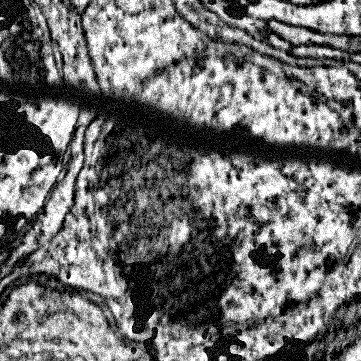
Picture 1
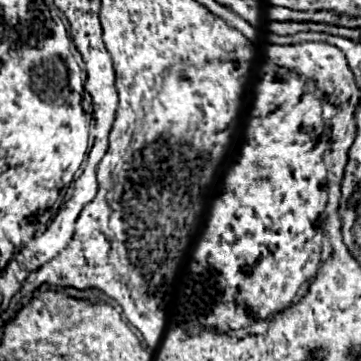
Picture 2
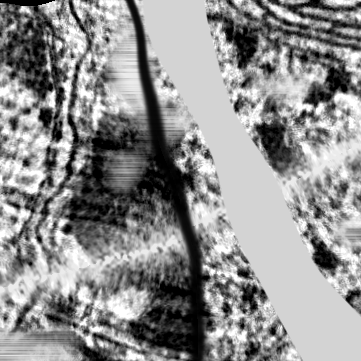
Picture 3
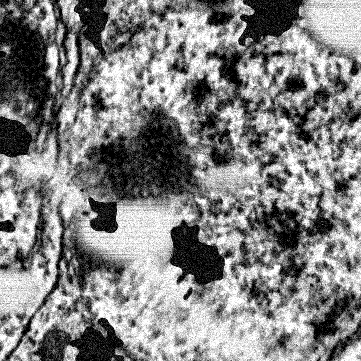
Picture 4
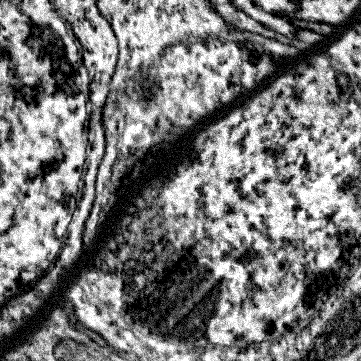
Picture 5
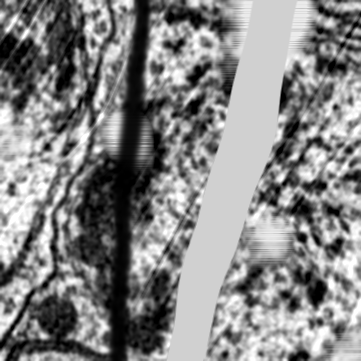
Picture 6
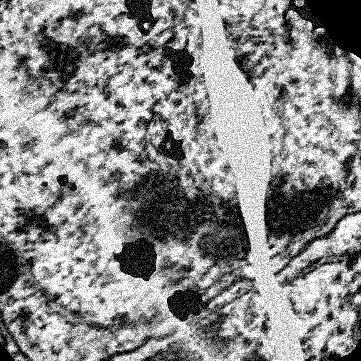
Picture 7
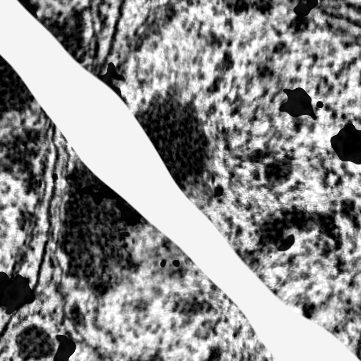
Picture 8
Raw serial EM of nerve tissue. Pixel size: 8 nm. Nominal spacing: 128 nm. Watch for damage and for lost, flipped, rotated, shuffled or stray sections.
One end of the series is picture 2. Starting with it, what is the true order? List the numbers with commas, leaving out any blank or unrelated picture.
2, 1, 5, 3, 6, 8, 4, 7

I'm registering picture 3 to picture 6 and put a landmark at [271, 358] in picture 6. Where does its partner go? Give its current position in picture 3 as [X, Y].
[236, 357]

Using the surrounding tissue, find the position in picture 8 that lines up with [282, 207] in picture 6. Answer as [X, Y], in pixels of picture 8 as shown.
[296, 188]

